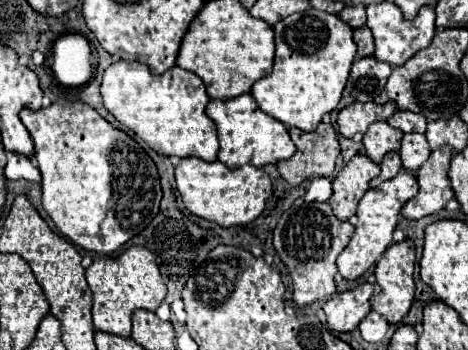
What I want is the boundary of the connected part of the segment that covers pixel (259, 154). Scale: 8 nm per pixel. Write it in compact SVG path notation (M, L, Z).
M241 94L233 100L209 100L207 114L217 124L219 132L219 160L229 168L237 168L243 164L265 166L277 164L279 160L291 158L295 152L295 144L289 138L285 124L265 114L251 94Z

